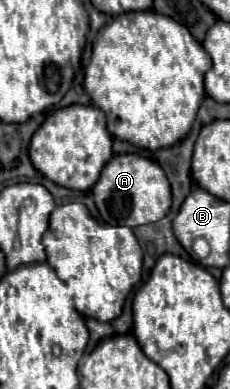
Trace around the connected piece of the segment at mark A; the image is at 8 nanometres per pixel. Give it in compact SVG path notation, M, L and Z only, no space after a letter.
M121 153L115 155L101 171L99 181L93 185L93 197L95 205L101 213L101 217L109 225L125 225L125 227L137 227L145 223L159 221L165 217L165 213L171 207L171 189L169 181L163 173L163 169L137 153Z

